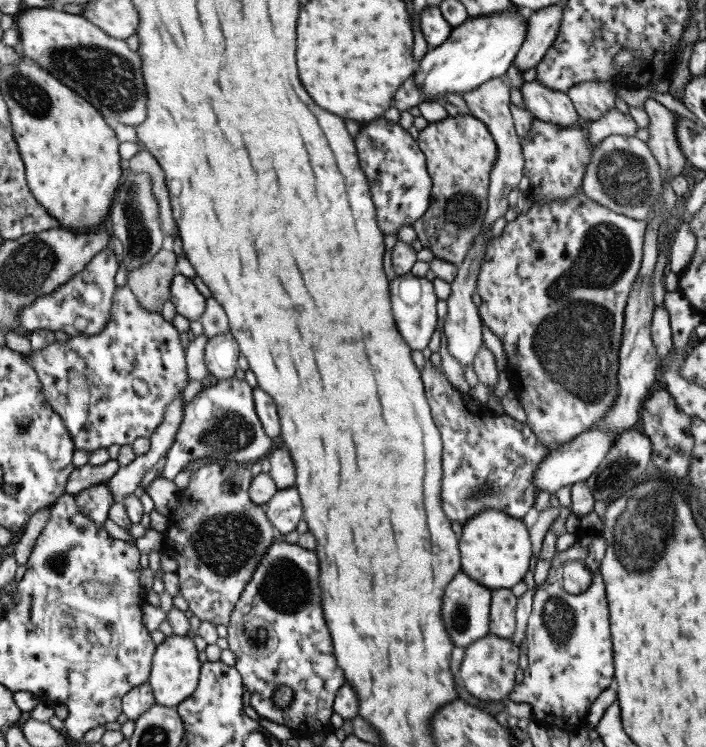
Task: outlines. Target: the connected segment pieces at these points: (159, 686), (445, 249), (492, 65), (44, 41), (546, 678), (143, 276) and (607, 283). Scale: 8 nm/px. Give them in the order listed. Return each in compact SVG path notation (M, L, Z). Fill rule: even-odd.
M171 634L155 647L146 682L151 687L155 703L175 707L195 690L199 673L200 662L192 640L186 636Z
M457 114L445 117L437 122L428 122L425 128L418 132L417 144L424 154L427 174L432 185L430 188L430 203L421 218L411 224L416 232L416 239L422 248L432 252L435 259L444 260L458 265L471 247L474 236L480 232L482 220L486 211L486 196L488 191L489 173L496 159L496 146L487 127L469 114Z
M517 7L478 17L468 16L459 26L452 27L445 42L428 49L423 55L413 72L413 86L426 101L442 102L443 95L471 92L479 84L500 77L511 68L527 27L527 19L519 14Z
M29 8L21 9L14 19L14 27L18 32L18 53L30 58L61 84L67 86L79 97L83 97L103 120L113 128L116 124L136 127L143 122L146 115L147 90L141 76L141 56L131 51L121 39L107 36L100 28L91 24L84 16L70 14L60 8Z
M580 534L567 550L556 552L551 559L550 572L536 587L532 596L532 607L527 619L525 641L527 643L527 669L523 671L521 683L514 683L508 694L512 705L516 702L529 704L531 718L545 726L555 725L560 729L572 729L584 722L591 703L609 686L613 676L612 642L608 625L608 606L606 603L604 584L599 573L600 560L605 552L605 541L598 536ZM563 561L581 561L591 572L590 586L581 594L568 594L559 587L555 580L555 570Z
M159 249L143 266L127 271L125 286L145 311L159 313L169 299L169 286L176 272L175 253Z
M580 191L571 197L540 200L540 202L533 203L527 212L518 213L514 220L506 222L500 235L489 238L485 246L486 253L475 282L475 292L481 299L481 304L477 308L478 316L481 324L485 324L489 333L501 341L506 356L504 373L509 380L510 388L514 392L517 402L526 414L526 426L531 430L536 440L549 449L569 442L592 428L594 424L599 422L599 419L603 419L603 415L614 403L618 393L617 351L619 351L621 342L623 312L627 296L629 296L631 286L633 286L633 281L639 270L645 225L645 221L633 220L589 200L589 197Z

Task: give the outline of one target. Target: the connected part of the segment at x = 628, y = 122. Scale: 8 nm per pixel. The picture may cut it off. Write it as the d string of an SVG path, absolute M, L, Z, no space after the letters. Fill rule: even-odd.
M613 107L602 114L601 118L591 121L591 124L588 124L585 128L589 142L592 146L595 146L607 136L635 136L638 126L629 113L623 114Z

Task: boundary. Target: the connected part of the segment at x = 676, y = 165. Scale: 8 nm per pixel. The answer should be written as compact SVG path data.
M652 98L644 101L644 112L648 116L650 136L646 143L659 165L662 182L665 174L679 176L686 166L686 158L676 139L676 116Z

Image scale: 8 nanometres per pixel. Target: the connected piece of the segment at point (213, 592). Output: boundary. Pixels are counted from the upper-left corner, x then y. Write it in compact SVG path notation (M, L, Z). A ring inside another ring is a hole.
M209 463L195 470L181 499L167 516L161 550L177 562L178 593L200 622L226 626L234 604L273 538L265 507L253 504L247 491L252 474L247 467Z

